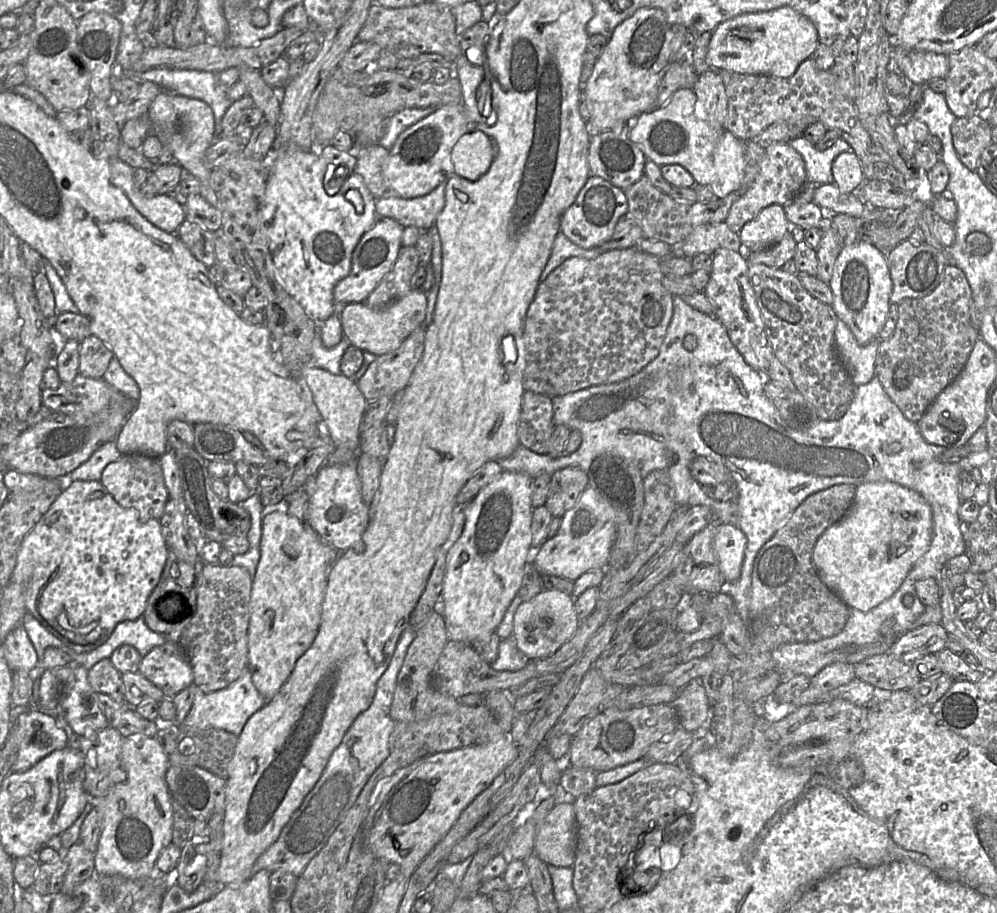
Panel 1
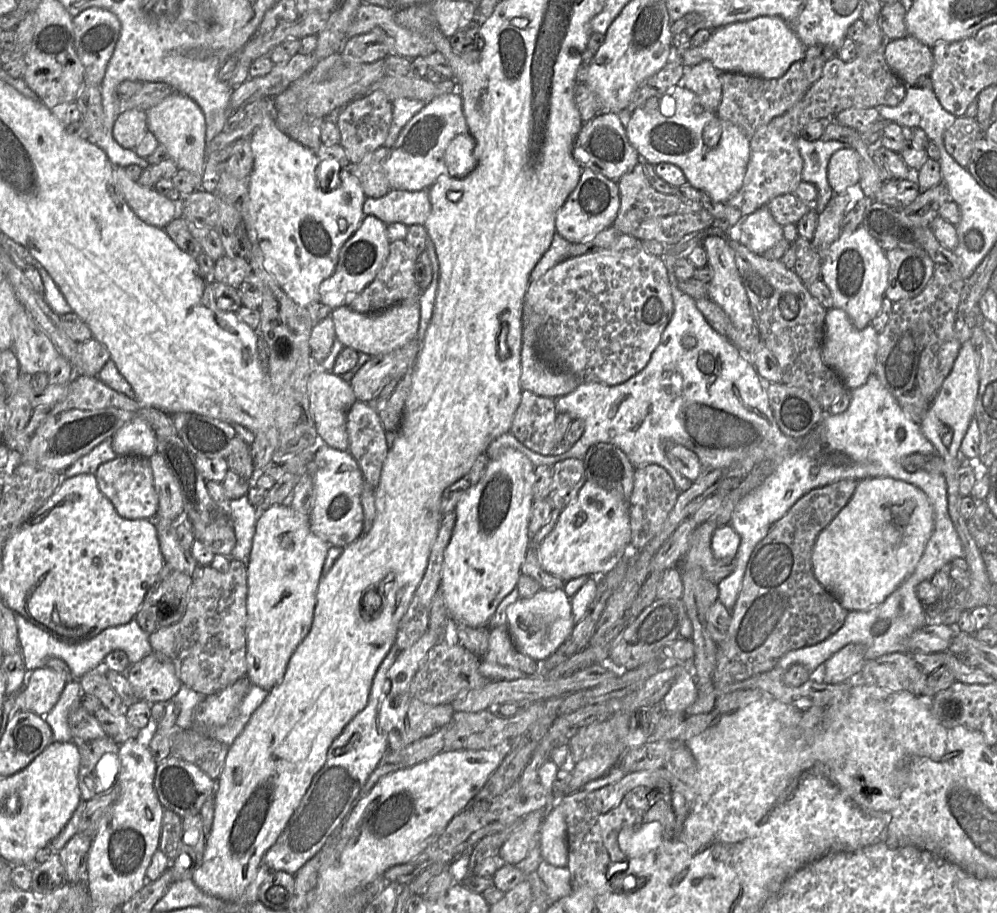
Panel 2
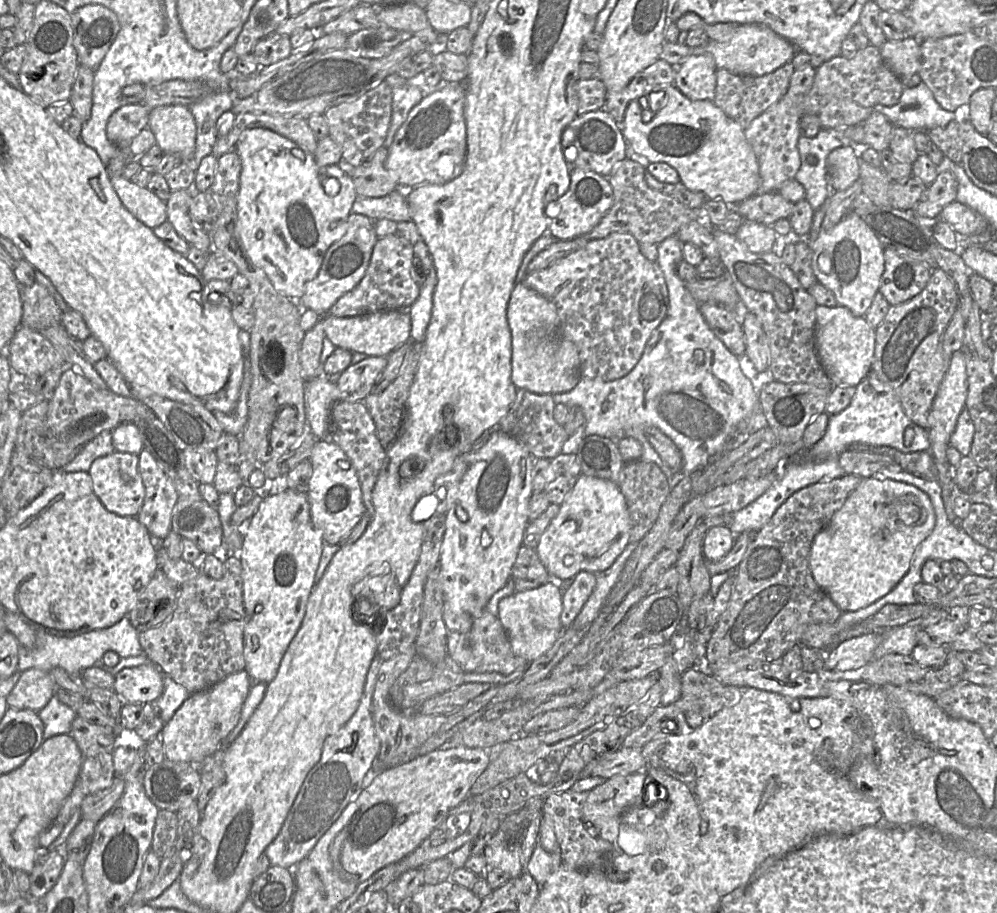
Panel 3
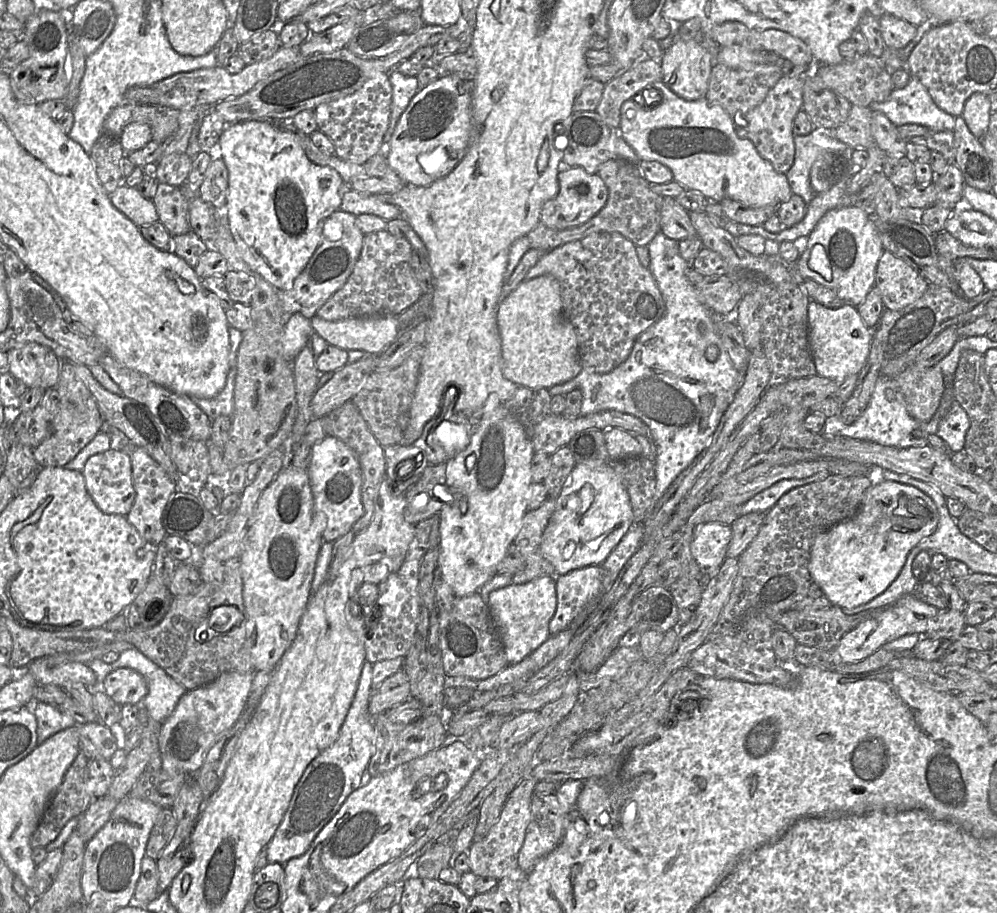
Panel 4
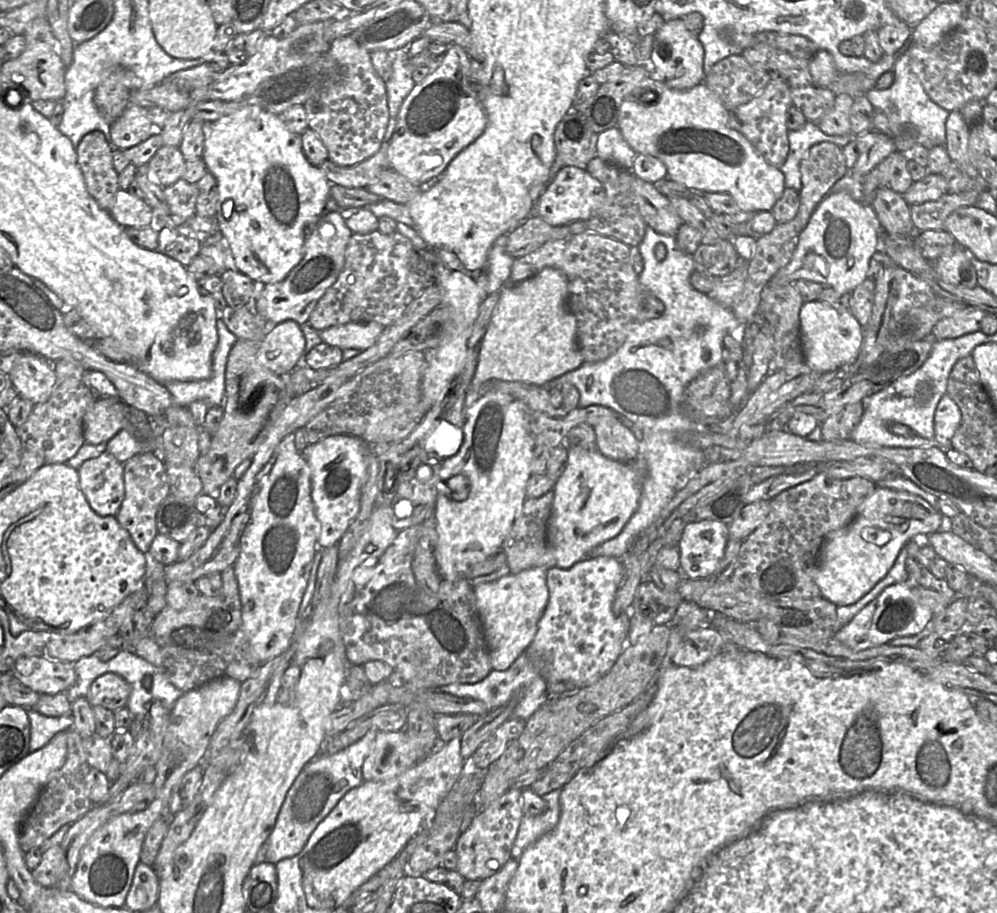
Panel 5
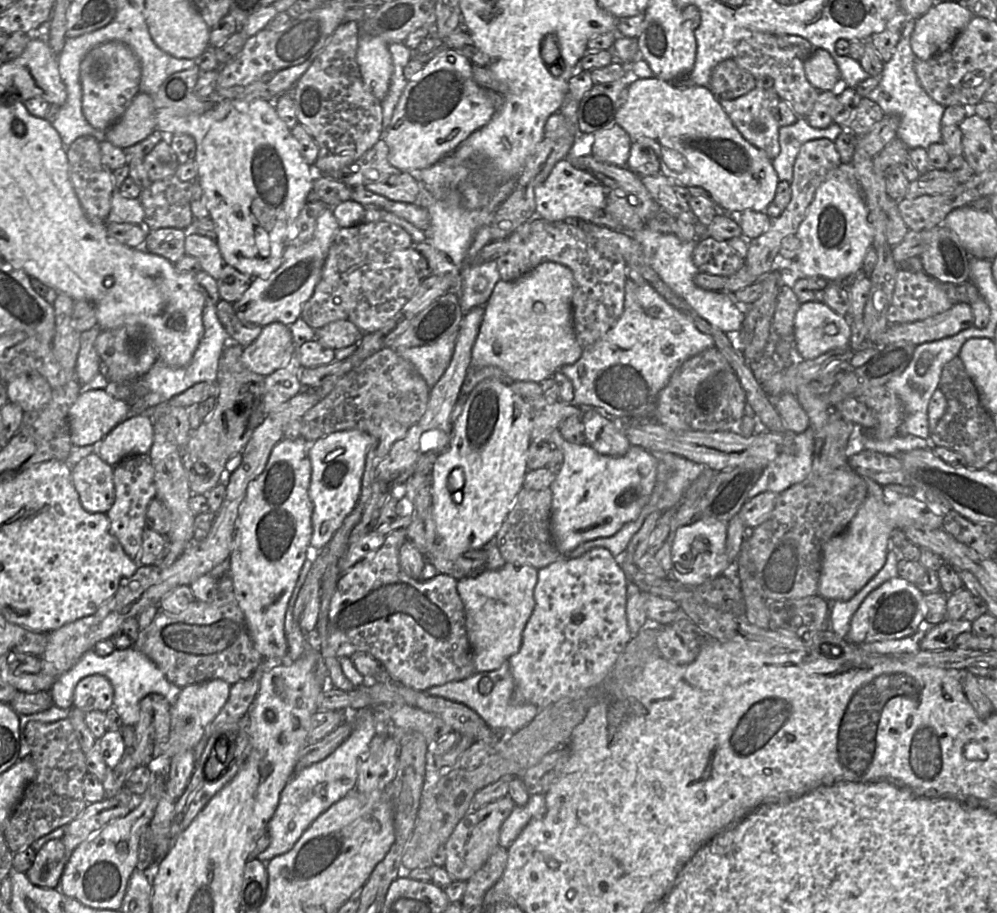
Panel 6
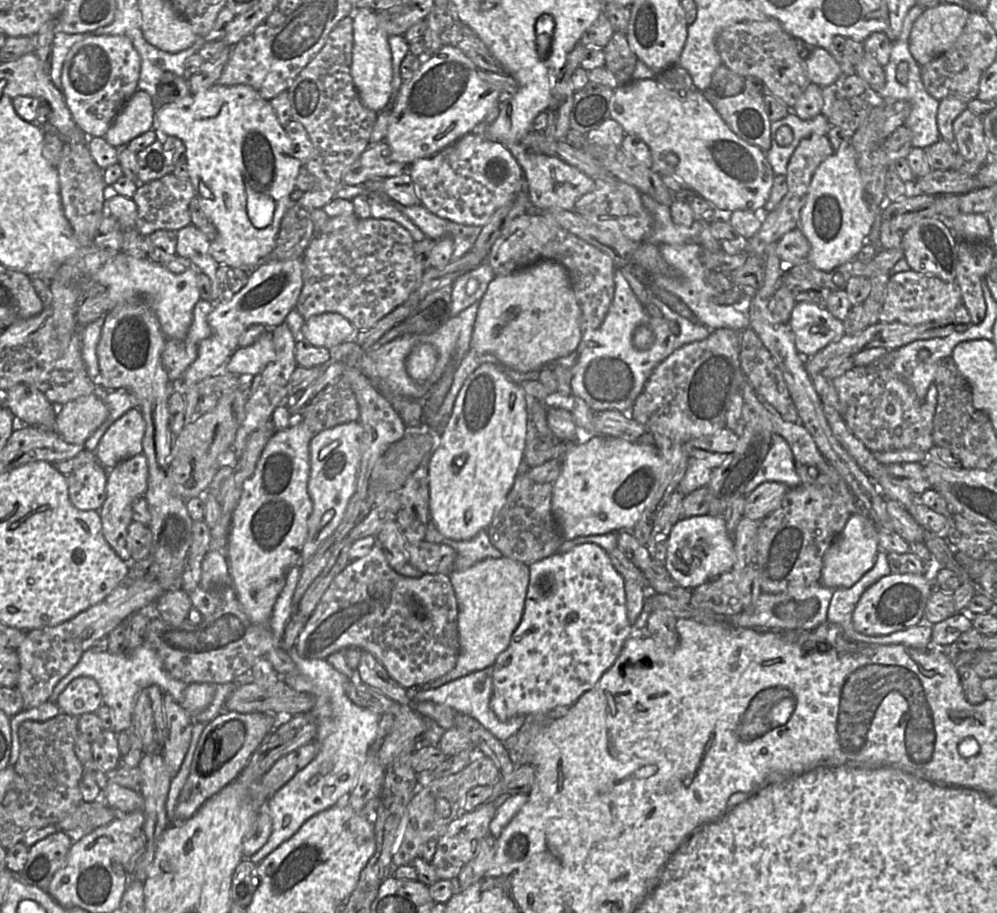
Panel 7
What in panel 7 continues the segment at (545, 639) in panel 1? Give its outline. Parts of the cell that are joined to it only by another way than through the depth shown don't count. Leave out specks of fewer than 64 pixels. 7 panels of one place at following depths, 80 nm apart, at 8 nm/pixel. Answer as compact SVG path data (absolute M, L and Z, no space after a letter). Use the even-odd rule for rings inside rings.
M505 556L486 558L465 570L454 569L449 578L458 604L460 652L455 667L440 678L419 687L430 689L493 666L519 625L529 584L529 565Z

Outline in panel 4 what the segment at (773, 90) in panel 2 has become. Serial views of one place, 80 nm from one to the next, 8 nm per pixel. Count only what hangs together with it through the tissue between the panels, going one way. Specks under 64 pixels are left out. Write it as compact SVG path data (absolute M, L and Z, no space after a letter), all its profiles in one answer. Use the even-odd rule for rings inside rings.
M714 63L706 98L711 103L720 105L733 118L736 126L745 128L747 126L745 115L764 101L769 91L782 77L781 65L756 65L751 70L742 70Z

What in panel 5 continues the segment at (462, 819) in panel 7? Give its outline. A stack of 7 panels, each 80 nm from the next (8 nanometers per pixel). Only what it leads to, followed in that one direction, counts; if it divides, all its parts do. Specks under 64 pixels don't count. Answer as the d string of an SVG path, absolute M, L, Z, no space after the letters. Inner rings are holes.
M509 789L499 799L478 811L468 829L460 833L453 848L457 854L455 871L466 880L480 881L497 873L512 857L512 848L524 815L520 789Z

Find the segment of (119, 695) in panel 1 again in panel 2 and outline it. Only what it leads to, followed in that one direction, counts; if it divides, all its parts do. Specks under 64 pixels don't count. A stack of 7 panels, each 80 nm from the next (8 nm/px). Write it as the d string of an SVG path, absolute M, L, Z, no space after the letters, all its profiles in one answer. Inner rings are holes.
M103 663L92 669L80 679L80 685L84 694L97 697L103 707L112 714L124 712L124 703L121 697L110 685L106 671L108 669Z

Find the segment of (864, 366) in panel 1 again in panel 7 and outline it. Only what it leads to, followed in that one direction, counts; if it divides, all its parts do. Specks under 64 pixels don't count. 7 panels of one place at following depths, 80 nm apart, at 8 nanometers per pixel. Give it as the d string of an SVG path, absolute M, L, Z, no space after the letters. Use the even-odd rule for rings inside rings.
M796 303L787 324L796 350L803 358L811 358L829 343L844 335L844 324L826 308L812 303Z

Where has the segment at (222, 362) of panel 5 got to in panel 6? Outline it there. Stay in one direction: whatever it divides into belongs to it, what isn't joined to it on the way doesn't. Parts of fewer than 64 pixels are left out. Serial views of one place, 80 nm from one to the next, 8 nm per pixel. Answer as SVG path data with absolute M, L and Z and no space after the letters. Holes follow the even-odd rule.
M206 304L202 321L203 336L189 364L176 367L157 360L148 373L137 380L138 387L143 389L142 394L148 407L167 402L197 383L217 381L219 360L229 342L229 335L219 320L217 306Z

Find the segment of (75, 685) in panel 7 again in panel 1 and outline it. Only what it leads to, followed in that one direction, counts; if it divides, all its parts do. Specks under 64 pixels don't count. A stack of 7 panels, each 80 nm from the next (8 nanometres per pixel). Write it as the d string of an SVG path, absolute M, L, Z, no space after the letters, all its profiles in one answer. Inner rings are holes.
M167 640L143 657L138 673L159 687L166 698L159 703L162 722L175 722L176 707L171 698L193 684L192 667L182 648Z

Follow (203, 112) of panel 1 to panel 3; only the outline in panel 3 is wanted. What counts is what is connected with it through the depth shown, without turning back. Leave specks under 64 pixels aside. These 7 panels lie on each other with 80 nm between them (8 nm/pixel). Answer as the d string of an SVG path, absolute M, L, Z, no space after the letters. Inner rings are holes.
M165 105L151 109L148 128L154 134L156 144L164 153L175 154L182 161L190 162L195 151L196 124L188 106Z

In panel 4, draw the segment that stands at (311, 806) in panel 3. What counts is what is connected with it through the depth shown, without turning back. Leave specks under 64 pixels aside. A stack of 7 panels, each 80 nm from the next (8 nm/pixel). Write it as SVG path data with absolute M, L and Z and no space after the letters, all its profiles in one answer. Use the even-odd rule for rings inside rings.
M368 662L363 665L355 697L337 739L311 761L297 783L283 819L267 845L269 863L284 865L303 855L348 796L362 786L362 776L375 753L376 744L374 716L369 711L369 699L374 690L372 667Z

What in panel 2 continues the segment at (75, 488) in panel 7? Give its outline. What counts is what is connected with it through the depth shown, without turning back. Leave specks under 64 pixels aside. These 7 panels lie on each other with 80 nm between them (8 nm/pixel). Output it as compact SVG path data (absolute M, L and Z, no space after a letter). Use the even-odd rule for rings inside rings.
M118 455L101 464L95 478L101 492L110 500L117 513L127 519L155 519L158 496L148 458L136 455Z

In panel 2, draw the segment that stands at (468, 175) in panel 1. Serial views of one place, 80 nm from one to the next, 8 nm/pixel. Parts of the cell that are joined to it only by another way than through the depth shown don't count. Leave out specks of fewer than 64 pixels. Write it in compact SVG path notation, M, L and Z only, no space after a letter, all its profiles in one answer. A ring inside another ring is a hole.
M470 133L455 137L445 151L445 163L448 172L456 178L469 175L477 165L474 155L475 139Z

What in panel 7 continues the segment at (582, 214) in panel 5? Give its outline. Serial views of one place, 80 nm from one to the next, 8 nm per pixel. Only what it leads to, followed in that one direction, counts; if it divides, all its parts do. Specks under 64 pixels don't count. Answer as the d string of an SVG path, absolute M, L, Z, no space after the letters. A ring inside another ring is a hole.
M505 144L505 147L520 165L527 186L528 196L535 208L561 208L573 211L576 201L591 192L595 181L576 167L555 157L537 154L518 144Z

